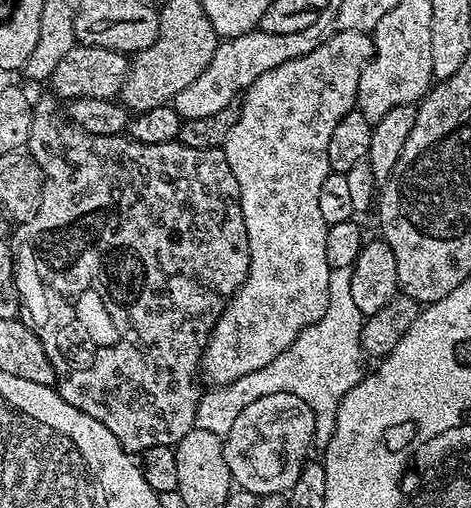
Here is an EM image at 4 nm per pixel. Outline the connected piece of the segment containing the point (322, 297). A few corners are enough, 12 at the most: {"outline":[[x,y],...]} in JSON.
{"outline":[[372,34],[243,92],[224,153],[249,272],[200,370],[271,365],[327,309],[327,144]]}

